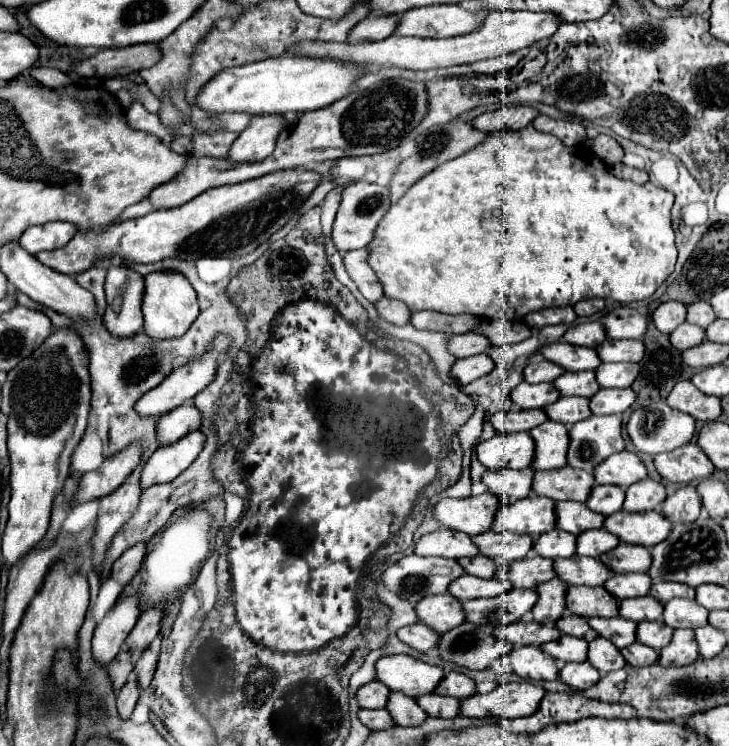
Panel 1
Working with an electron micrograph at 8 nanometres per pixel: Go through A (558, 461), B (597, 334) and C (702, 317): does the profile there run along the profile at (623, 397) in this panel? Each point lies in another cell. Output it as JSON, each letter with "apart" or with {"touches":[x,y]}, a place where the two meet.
{"A":"apart","B":"apart","C":"apart"}

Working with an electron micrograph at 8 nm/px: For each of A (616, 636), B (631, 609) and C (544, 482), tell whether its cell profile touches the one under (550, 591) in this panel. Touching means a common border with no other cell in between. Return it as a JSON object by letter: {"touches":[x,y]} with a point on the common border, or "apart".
{"A":"apart","B":"apart","C":"apart"}

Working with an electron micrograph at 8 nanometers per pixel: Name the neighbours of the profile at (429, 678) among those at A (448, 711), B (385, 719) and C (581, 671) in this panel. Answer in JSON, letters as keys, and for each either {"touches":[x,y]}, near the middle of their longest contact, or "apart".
{"A":{"touches":[425,694]},"B":"apart","C":"apart"}

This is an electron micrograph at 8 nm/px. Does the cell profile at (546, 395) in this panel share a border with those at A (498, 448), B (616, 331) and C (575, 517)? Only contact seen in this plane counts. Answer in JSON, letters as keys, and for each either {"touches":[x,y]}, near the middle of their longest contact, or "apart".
{"A":"apart","B":"apart","C":"apart"}

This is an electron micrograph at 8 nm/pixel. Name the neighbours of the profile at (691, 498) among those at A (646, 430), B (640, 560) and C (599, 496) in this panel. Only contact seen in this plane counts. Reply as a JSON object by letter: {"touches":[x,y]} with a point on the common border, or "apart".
{"A":"apart","B":"apart","C":"apart"}

